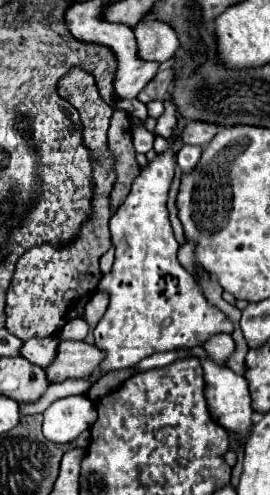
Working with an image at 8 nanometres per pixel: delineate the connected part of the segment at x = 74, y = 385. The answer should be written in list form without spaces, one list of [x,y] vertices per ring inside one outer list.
[[[91,378],[87,380],[65,380],[65,382],[59,382],[59,384],[51,384],[51,388],[45,392],[43,400],[37,400],[35,404],[21,404],[21,414],[35,414],[35,412],[43,412],[51,402],[59,400],[59,398],[65,398],[65,396],[71,396],[71,394],[83,394],[87,392],[87,388],[91,386]]]

